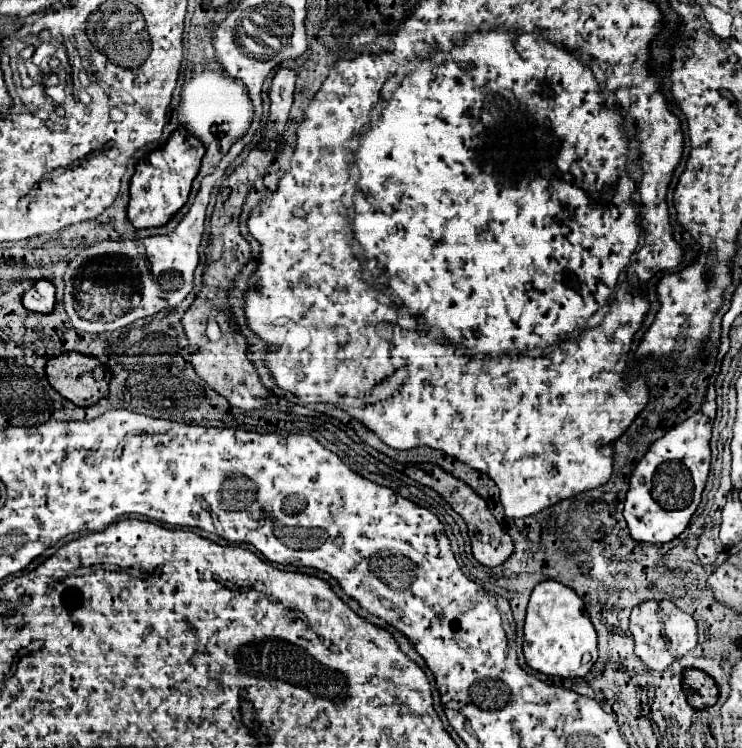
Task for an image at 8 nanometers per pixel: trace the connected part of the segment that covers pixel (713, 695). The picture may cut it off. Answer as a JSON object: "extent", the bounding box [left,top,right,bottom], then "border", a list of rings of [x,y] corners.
{"extent":[682,670,718,710],"border":[[[686,670],[684,672],[684,680],[682,680],[688,704],[696,710],[706,710],[712,704],[716,704],[718,700],[718,686],[712,680],[712,676],[708,676],[702,670]]]}

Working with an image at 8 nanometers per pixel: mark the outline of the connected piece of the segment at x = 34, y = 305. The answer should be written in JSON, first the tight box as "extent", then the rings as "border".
{"extent":[22,280,56,314],"border":[[[38,280],[24,296],[22,302],[28,310],[40,312],[40,314],[50,314],[56,306],[56,288],[50,280]]]}

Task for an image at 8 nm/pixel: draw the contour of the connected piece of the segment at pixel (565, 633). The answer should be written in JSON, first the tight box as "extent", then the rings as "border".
{"extent":[524,580,596,678],"border":[[[556,580],[540,582],[530,596],[524,626],[524,658],[526,664],[542,674],[560,678],[586,676],[590,664],[582,664],[582,654],[590,654],[596,662],[596,630],[584,608],[584,600]]]}

